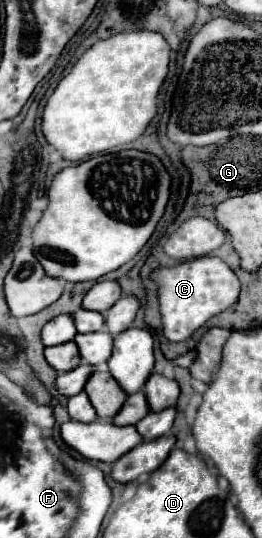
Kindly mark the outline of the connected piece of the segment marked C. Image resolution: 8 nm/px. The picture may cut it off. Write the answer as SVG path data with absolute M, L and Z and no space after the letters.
M214 256L196 258L190 262L186 260L170 268L158 268L150 274L150 278L158 284L162 332L170 342L186 340L204 322L208 322L212 316L234 304L240 292L240 282L236 274L220 258Z

